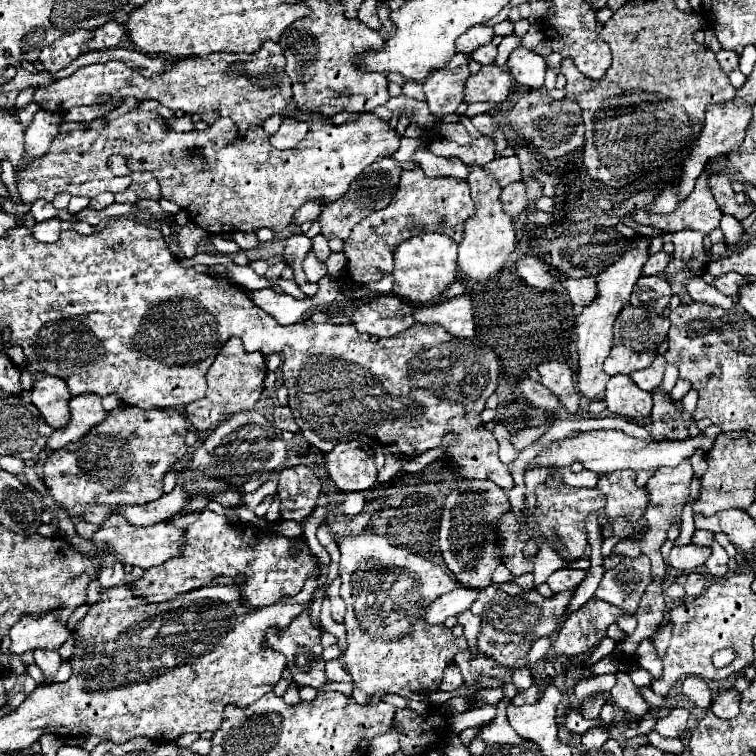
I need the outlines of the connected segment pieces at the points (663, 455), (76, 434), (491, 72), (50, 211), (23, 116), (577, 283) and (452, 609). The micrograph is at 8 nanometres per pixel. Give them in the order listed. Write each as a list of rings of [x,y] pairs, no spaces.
[[[592,430],[592,432],[582,432],[578,438],[566,438],[562,442],[552,444],[532,464],[542,464],[546,468],[564,468],[578,460],[584,464],[586,470],[592,470],[596,474],[612,474],[612,472],[626,470],[626,468],[656,470],[662,466],[678,466],[682,460],[692,458],[698,450],[708,452],[708,450],[712,450],[712,446],[714,446],[714,440],[706,438],[704,432],[680,442],[680,440],[652,440],[652,438],[640,440],[640,438],[628,436],[620,430]]]
[[[80,394],[70,400],[70,422],[64,430],[54,430],[48,438],[48,450],[64,448],[68,442],[80,440],[92,426],[100,424],[106,418],[106,410],[100,404],[98,394]]]
[[[496,64],[482,66],[480,72],[468,76],[466,86],[464,86],[464,102],[466,104],[472,104],[472,102],[496,102],[498,104],[498,102],[504,102],[508,98],[510,90],[512,90],[512,76],[506,70],[502,70]]]
[[[46,200],[34,202],[30,214],[36,218],[36,222],[42,222],[42,220],[46,220],[46,218],[60,218],[60,220],[66,220],[66,222],[78,222],[78,220],[74,218],[76,214],[70,214],[68,210],[58,210],[58,208],[54,208],[52,204],[48,204]]]
[[[30,102],[26,108],[22,108],[22,110],[18,110],[18,118],[22,120],[22,124],[24,126],[28,126],[30,122],[32,122],[32,118],[34,118],[34,114],[40,110],[40,106],[36,104],[36,102]]]
[[[592,276],[580,280],[564,280],[564,288],[576,306],[588,306],[596,298],[596,280]]]
[[[456,586],[452,592],[442,594],[438,600],[434,600],[434,604],[430,604],[430,610],[426,610],[424,614],[424,622],[430,626],[442,624],[446,618],[468,610],[470,604],[476,600],[476,596],[478,590]]]

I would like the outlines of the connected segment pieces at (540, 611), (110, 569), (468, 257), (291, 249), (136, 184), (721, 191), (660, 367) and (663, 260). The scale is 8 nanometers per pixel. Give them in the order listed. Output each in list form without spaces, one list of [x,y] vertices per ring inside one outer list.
[[[498,590],[496,596],[484,606],[484,612],[480,616],[482,630],[478,634],[478,650],[482,654],[490,656],[492,660],[512,668],[514,660],[526,656],[538,638],[550,636],[552,632],[556,632],[560,628],[564,610],[566,610],[572,596],[574,596],[574,590],[558,592],[552,598],[540,596],[538,590],[520,592],[516,596],[510,596],[506,592]]]
[[[106,558],[106,562],[102,562],[102,570],[98,574],[98,580],[104,588],[120,586],[120,584],[124,584],[124,578],[126,578],[124,566],[116,558]]]
[[[468,166],[466,180],[472,188],[476,212],[474,216],[468,218],[464,226],[464,238],[458,244],[458,268],[466,274],[468,280],[482,282],[498,274],[498,270],[504,266],[508,256],[514,252],[516,230],[514,230],[512,218],[506,216],[506,212],[502,210],[502,202],[500,202],[502,188],[498,186],[498,180],[494,180],[492,174],[486,174],[482,166]]]
[[[294,234],[286,240],[286,248],[284,248],[284,260],[288,262],[288,266],[294,270],[294,282],[298,284],[298,288],[306,294],[306,296],[314,296],[318,292],[318,286],[304,286],[306,284],[306,276],[304,276],[304,268],[302,262],[306,258],[306,254],[312,250],[312,240],[306,238],[304,234]]]
[[[132,172],[130,178],[132,178],[130,186],[124,192],[116,194],[116,202],[132,202],[134,204],[144,198],[158,202],[162,198],[160,184],[150,172]]]
[[[712,174],[710,176],[710,190],[712,190],[712,196],[714,196],[718,208],[724,214],[730,214],[742,221],[754,210],[752,204],[738,204],[736,202],[734,190],[730,186],[730,178],[726,174]]]
[[[658,354],[658,358],[654,358],[654,362],[652,362],[646,370],[636,370],[634,374],[630,374],[630,378],[632,378],[642,390],[652,392],[652,390],[662,382],[664,368],[666,368],[666,358]]]
[[[658,252],[658,254],[652,254],[652,256],[648,258],[648,262],[644,264],[644,268],[642,268],[642,274],[644,274],[644,276],[662,274],[668,262],[670,262],[670,254],[666,254],[666,252]]]

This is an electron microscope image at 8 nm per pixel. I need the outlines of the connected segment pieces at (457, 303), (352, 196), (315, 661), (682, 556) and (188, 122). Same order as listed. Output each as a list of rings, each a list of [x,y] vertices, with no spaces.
[[[467,293],[450,298],[442,304],[416,308],[414,320],[422,324],[440,324],[458,338],[476,338],[473,303]]]
[[[382,158],[380,162],[376,162],[374,166],[368,166],[366,172],[362,172],[356,180],[350,184],[348,192],[342,200],[332,202],[328,206],[324,206],[322,214],[318,216],[320,222],[320,234],[326,238],[340,238],[346,240],[350,236],[350,230],[364,220],[370,212],[374,210],[382,210],[390,204],[390,198],[394,196],[394,192],[398,190],[398,178],[400,178],[400,164],[394,158]]]
[[[307,609],[304,614],[300,614],[298,618],[294,618],[294,622],[290,622],[288,628],[282,628],[282,630],[266,630],[266,646],[270,646],[272,650],[280,650],[286,660],[288,660],[288,670],[292,672],[294,676],[294,682],[300,684],[300,686],[312,686],[316,690],[320,690],[324,684],[326,684],[326,674],[324,674],[324,660],[320,658],[323,652],[323,647],[320,644],[320,624],[314,624],[312,618],[310,618],[311,609]]]
[[[686,544],[686,546],[674,546],[670,554],[664,558],[664,564],[674,570],[696,570],[706,562],[710,556],[710,548]]]
[[[180,116],[180,118],[172,118],[168,120],[170,122],[170,128],[172,130],[178,130],[178,132],[186,132],[186,130],[194,130],[194,122],[190,116]]]

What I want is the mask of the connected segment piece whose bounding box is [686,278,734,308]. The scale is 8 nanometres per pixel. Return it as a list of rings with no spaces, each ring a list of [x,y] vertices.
[[[692,278],[690,282],[686,282],[686,292],[696,302],[708,302],[712,306],[722,306],[722,308],[732,308],[734,306],[730,296],[724,296],[722,292],[718,292],[716,288],[706,284],[702,278]]]

